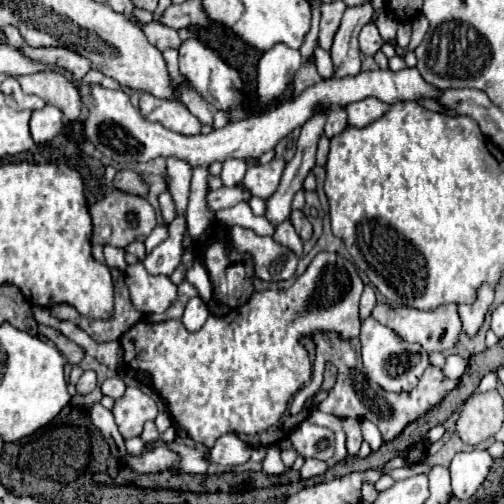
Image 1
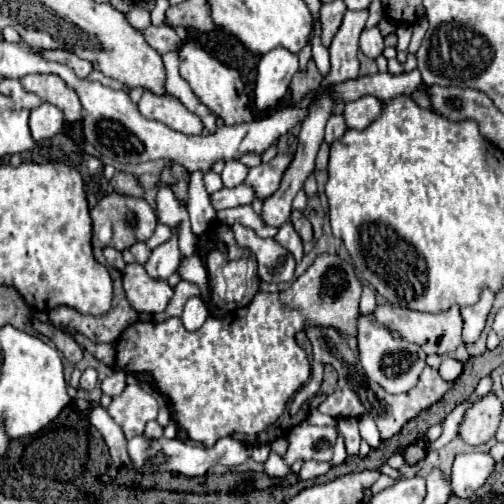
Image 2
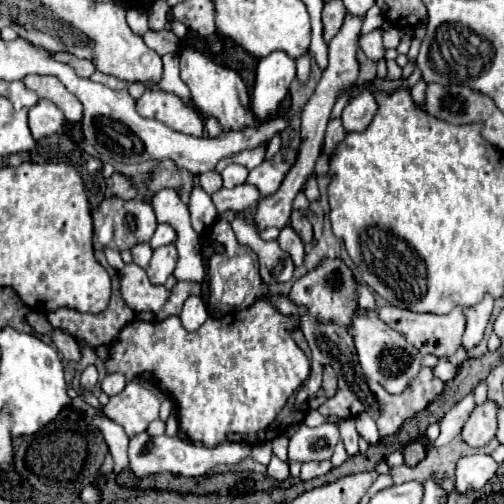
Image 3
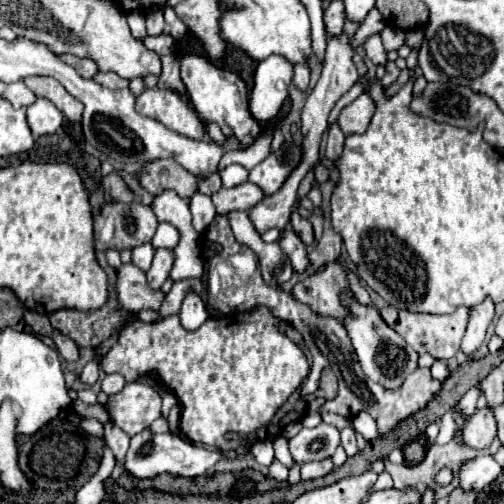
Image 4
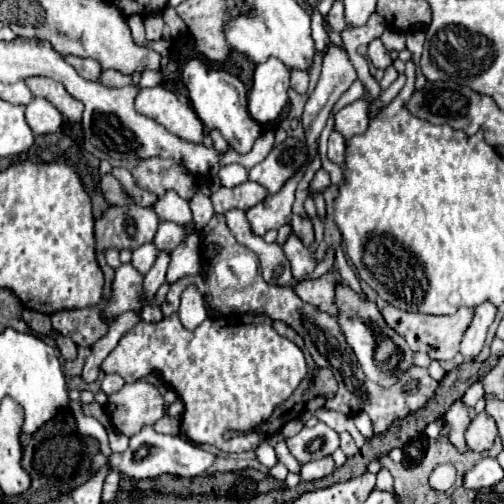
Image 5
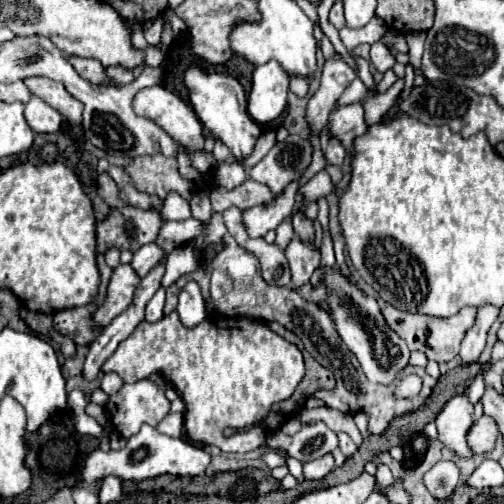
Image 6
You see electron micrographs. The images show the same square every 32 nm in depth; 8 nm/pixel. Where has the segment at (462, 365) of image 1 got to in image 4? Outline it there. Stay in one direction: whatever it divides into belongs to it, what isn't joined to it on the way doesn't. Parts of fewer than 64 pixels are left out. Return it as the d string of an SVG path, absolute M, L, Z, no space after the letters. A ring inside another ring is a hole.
M436 360L434 366L432 366L432 376L434 376L436 380L444 382L444 380L450 376L450 368L448 368L448 364L446 364L444 360Z

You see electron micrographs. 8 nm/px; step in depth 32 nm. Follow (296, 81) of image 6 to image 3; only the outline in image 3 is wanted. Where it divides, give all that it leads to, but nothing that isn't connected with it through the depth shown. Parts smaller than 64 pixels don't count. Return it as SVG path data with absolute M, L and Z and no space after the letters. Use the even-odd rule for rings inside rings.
M304 52L304 56L300 56L296 72L298 72L298 80L300 82L308 80L308 74L310 74L310 52Z

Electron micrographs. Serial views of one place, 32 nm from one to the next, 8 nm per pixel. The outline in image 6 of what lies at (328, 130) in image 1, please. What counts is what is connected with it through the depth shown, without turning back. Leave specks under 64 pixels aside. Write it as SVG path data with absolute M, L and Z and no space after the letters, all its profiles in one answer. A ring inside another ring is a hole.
M330 136L328 150L326 150L326 160L328 160L330 164L338 164L338 166L342 166L342 164L344 164L344 158L346 158L346 150L344 150L344 146L340 144L340 140L336 140L336 136Z

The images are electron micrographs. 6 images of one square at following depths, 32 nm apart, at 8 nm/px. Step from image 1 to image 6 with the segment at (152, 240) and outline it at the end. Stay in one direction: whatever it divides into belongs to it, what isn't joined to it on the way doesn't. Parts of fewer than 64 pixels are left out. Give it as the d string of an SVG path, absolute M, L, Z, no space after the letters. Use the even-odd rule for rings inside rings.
M190 218L190 220L186 220L186 222L164 222L162 228L160 228L160 232L158 232L156 244L158 244L160 248L164 248L164 252L168 254L168 252L172 252L176 246L188 242L190 238L196 238L196 236L202 232L204 226L206 226L206 224L202 224L202 222L194 220L194 218Z

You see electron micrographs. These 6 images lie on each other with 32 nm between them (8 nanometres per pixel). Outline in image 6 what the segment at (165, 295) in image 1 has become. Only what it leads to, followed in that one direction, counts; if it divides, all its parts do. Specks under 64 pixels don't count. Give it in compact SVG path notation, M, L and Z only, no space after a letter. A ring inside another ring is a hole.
M120 264L114 268L112 280L108 284L108 298L96 312L96 322L100 326L110 324L118 314L122 314L134 300L134 290L138 288L138 276L130 264Z

